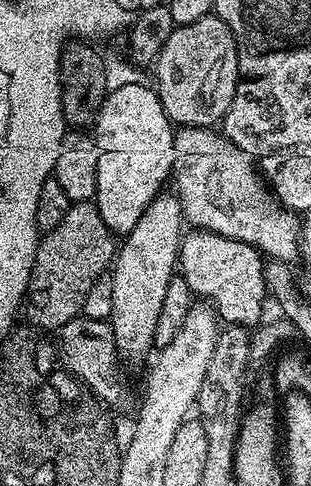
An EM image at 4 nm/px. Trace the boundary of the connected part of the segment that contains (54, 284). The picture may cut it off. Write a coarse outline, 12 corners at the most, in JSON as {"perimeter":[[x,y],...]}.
{"perimeter":[[77,202],[37,245],[30,289],[43,330],[75,319],[119,245]]}

